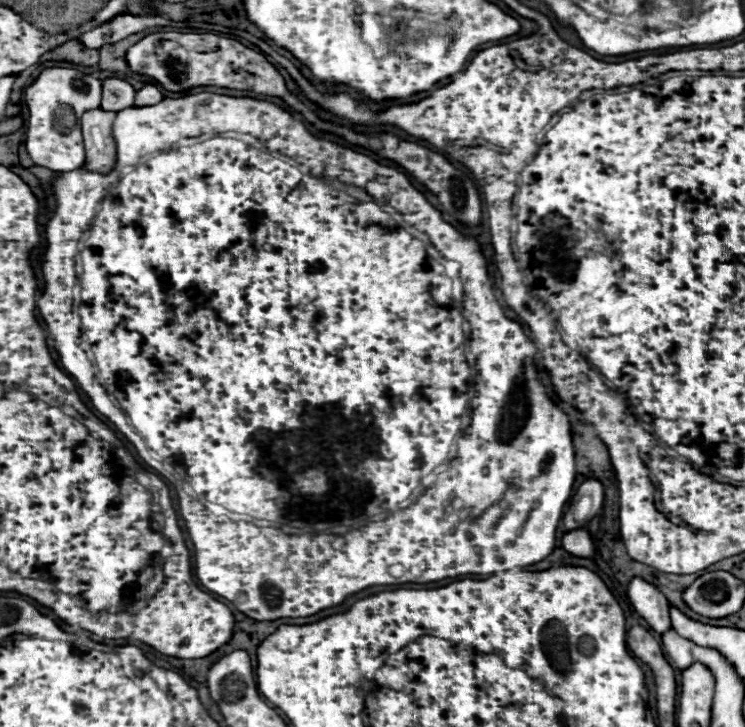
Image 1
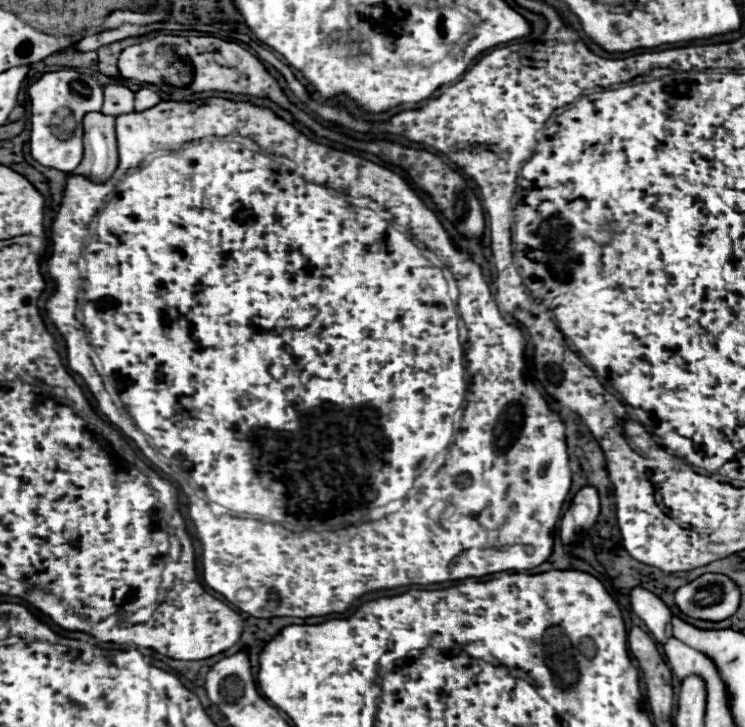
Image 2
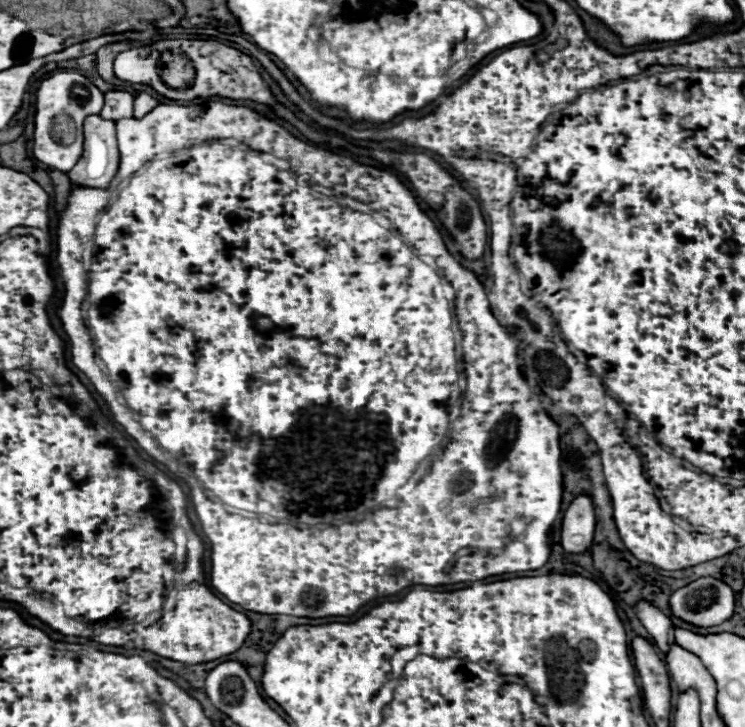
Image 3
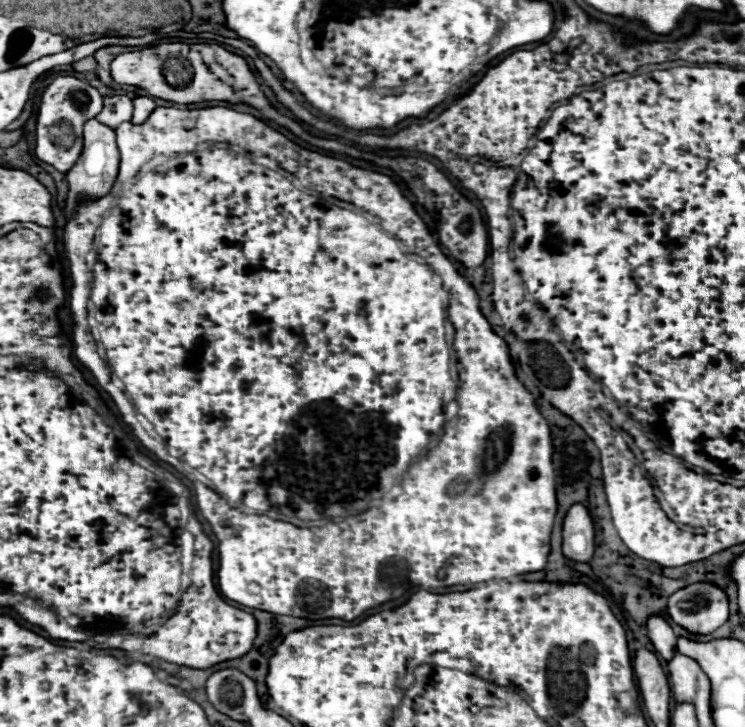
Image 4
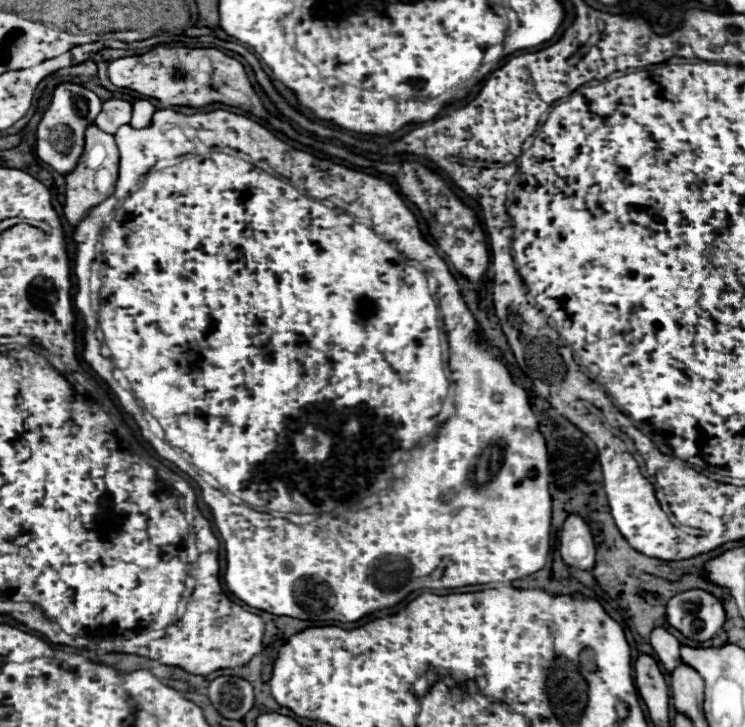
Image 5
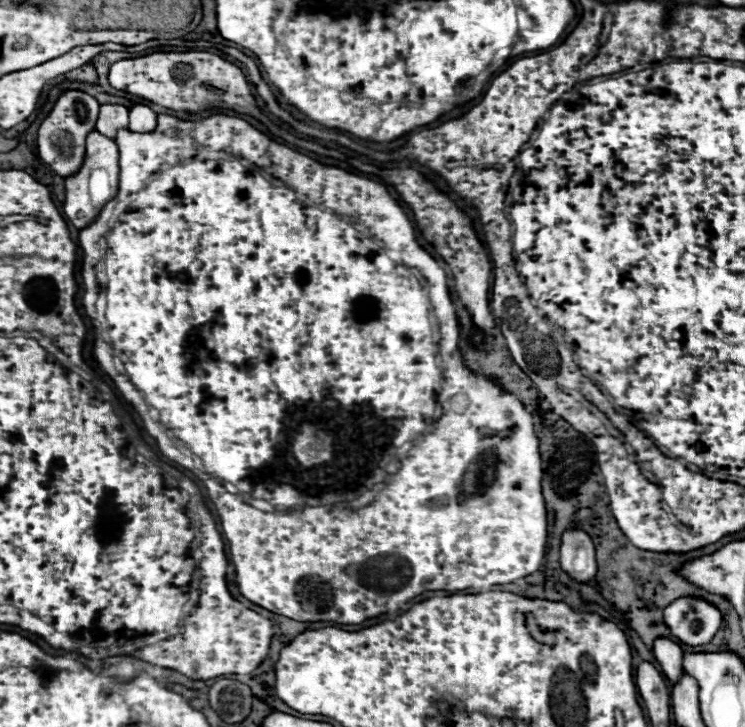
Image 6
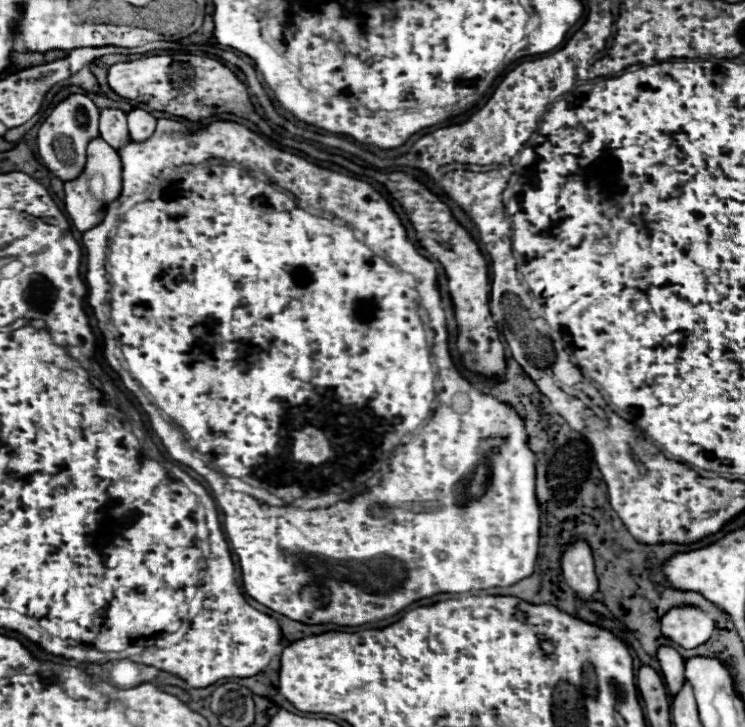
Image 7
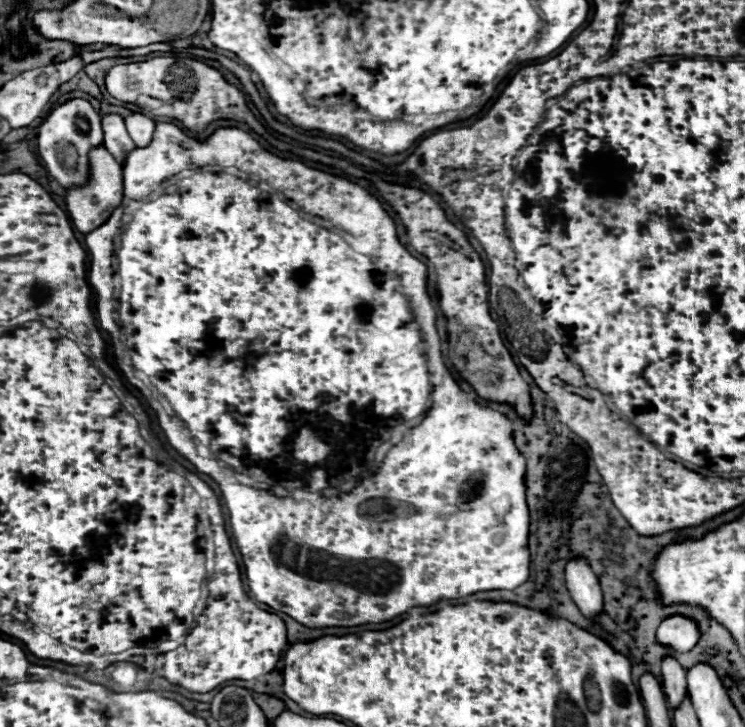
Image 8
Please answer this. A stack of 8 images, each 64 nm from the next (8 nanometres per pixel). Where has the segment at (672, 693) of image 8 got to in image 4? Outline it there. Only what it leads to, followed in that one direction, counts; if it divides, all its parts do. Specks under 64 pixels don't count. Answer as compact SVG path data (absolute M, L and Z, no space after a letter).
M652 614L652 616L648 616L646 632L648 632L648 638L652 640L654 648L658 650L658 654L668 662L674 656L674 648L676 648L676 634L670 628L670 624L662 616Z

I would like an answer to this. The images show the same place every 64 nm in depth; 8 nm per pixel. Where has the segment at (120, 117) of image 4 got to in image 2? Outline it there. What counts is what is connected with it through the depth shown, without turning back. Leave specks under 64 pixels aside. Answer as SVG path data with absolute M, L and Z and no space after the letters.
M108 84L104 86L104 106L102 114L118 116L128 114L134 110L134 92L122 84Z

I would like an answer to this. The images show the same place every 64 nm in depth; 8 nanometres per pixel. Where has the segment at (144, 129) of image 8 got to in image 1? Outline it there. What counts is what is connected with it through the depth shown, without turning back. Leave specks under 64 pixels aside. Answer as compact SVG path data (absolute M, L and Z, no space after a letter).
M148 84L148 86L144 86L144 88L140 88L138 92L136 92L136 106L150 106L150 104L158 104L162 100L162 94L160 94L160 90L156 88L156 86L152 86L152 84Z

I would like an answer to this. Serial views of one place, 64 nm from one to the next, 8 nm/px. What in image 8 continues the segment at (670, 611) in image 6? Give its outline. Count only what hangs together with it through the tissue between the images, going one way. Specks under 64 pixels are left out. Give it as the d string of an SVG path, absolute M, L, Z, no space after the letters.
M674 614L674 616L660 622L656 636L662 644L672 646L680 652L688 652L698 644L702 632L700 632L700 626L692 618L686 618L682 614Z

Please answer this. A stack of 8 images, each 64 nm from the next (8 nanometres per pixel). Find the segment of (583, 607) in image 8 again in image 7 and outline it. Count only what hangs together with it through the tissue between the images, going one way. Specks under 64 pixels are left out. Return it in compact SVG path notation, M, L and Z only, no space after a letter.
M586 540L570 542L562 552L562 574L578 596L592 596L598 590L592 550Z

